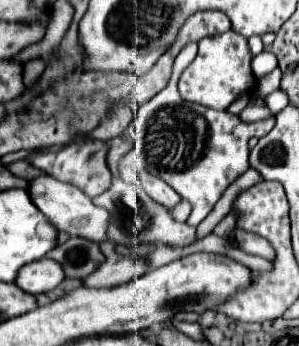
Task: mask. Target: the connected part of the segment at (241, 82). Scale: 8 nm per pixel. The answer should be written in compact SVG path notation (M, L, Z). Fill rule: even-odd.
M228 29L226 33L218 33L214 37L206 37L198 43L198 55L188 65L188 69L182 73L178 89L180 95L190 101L198 103L210 109L226 111L232 101L236 101L242 95L250 95L256 87L256 77L252 73L252 55L248 49L248 39L240 33L234 33L234 29Z

